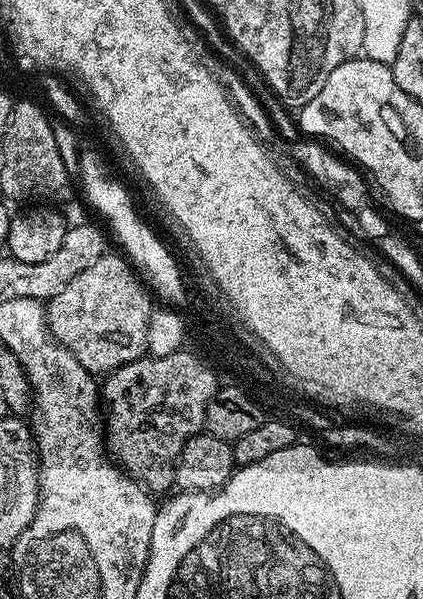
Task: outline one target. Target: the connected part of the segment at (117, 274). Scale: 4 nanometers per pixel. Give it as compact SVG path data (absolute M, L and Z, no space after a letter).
M107 252L91 268L83 268L63 292L48 299L49 331L90 374L104 376L146 353L149 321L155 311L153 302L154 295L130 266L129 259Z

